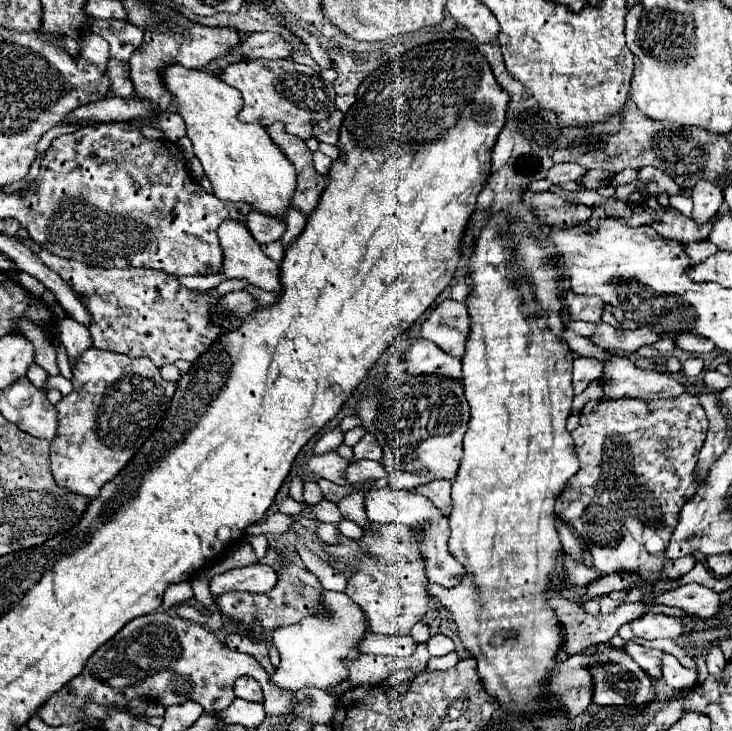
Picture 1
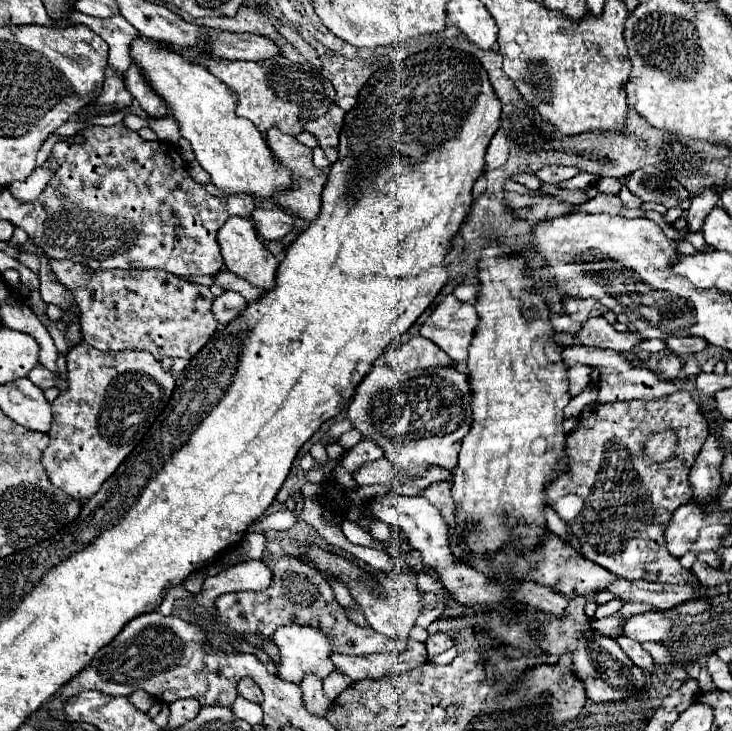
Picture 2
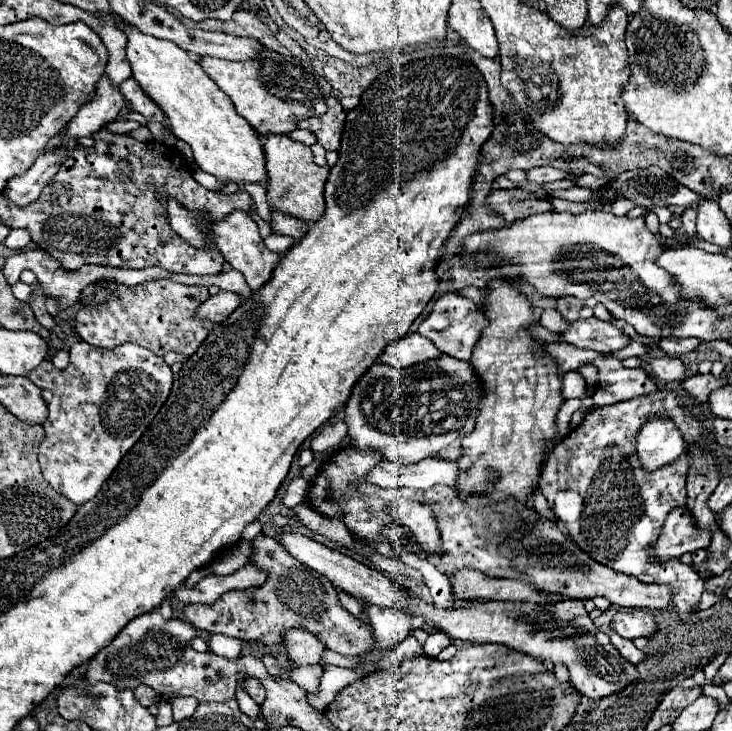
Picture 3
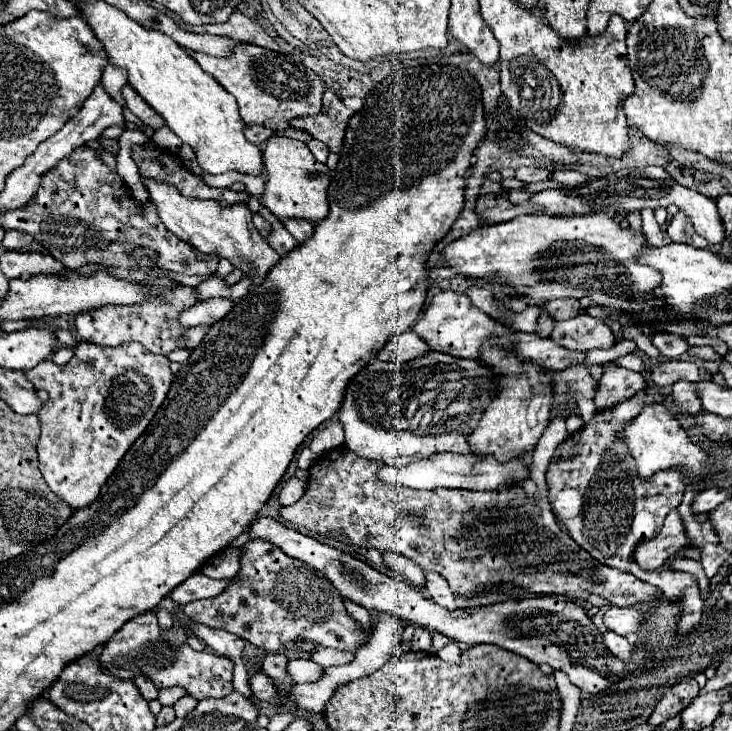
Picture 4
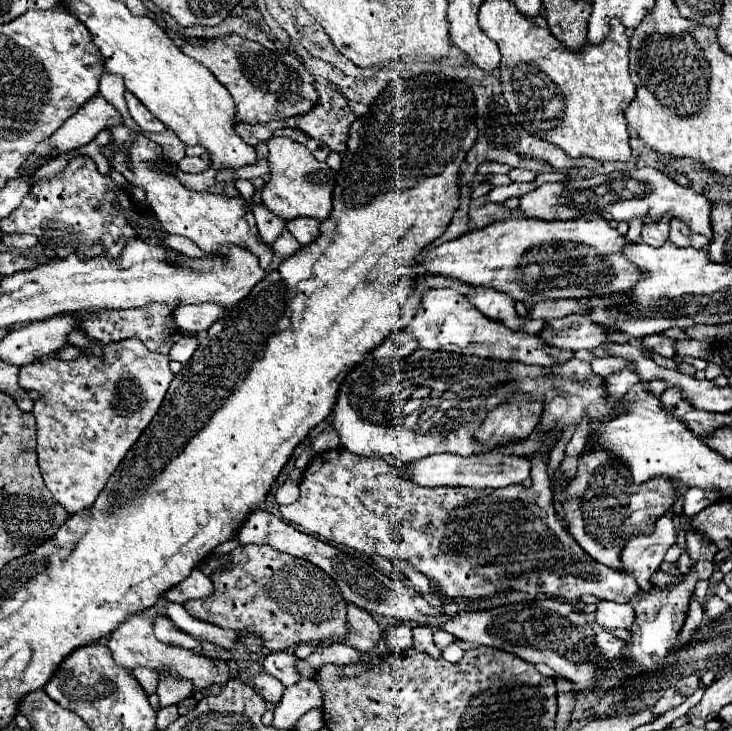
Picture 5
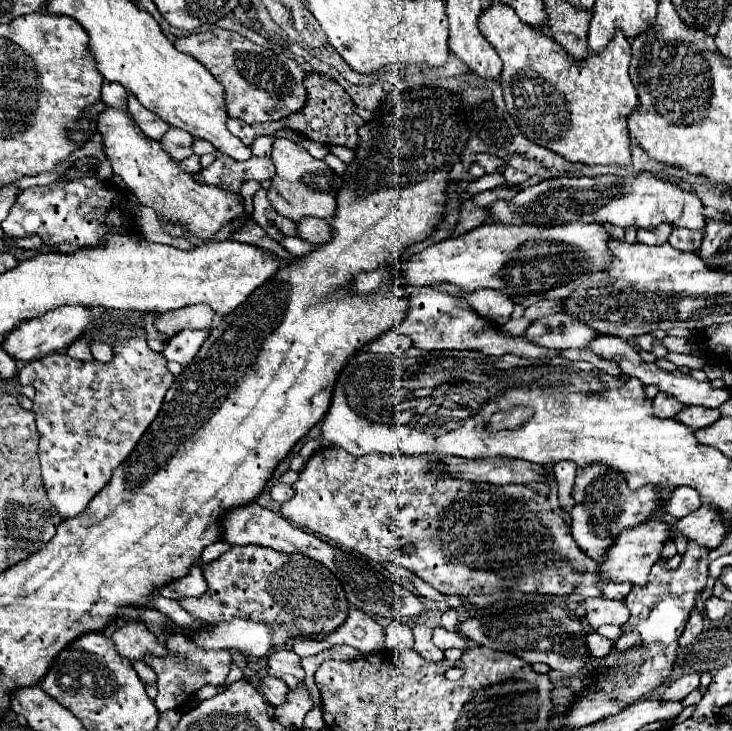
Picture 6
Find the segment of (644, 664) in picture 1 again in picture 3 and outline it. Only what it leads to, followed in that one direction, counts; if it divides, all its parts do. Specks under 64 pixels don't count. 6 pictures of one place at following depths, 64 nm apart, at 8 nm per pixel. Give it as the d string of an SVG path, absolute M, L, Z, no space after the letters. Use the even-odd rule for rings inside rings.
M614 632L610 634L610 640L612 640L612 646L620 652L620 656L622 656L622 658L626 658L628 662L636 664L636 662L644 660L644 652L642 652L642 650L638 650L630 640L626 640L626 638L622 638L622 636L614 634Z

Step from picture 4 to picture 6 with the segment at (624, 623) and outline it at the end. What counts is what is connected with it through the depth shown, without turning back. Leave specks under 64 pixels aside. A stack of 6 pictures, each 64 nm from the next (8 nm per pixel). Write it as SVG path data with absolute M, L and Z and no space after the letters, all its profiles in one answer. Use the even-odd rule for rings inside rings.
M586 598L580 602L586 608L584 620L588 626L598 628L602 624L618 624L622 626L628 620L628 610L620 600L606 600L606 598Z

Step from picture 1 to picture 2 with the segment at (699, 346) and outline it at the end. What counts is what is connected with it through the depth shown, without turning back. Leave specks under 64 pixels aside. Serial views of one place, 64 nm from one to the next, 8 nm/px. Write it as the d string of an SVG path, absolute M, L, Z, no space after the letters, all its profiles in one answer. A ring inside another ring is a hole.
M690 336L690 338L668 338L666 340L666 348L676 356L702 352L706 346L708 346L708 342L704 342L704 340L696 338L696 336Z

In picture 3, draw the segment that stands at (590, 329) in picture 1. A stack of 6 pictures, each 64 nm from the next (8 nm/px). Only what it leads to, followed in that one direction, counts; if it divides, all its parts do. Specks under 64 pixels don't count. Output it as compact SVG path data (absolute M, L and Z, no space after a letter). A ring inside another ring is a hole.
M544 310L544 312L542 312L542 318L540 318L540 324L542 324L544 328L548 328L550 332L556 332L556 334L564 332L566 326L568 326L568 322L566 322L556 310Z

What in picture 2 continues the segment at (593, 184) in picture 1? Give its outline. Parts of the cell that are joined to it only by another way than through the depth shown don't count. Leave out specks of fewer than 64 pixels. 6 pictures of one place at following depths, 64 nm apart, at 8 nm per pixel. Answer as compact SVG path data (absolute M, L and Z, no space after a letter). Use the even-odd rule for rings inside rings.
M580 172L580 174L574 176L572 180L564 180L564 184L558 184L558 186L564 188L564 190L584 190L584 188L590 186L590 182L592 182L594 178L596 178L596 176L592 176L592 174L588 174L588 172Z

